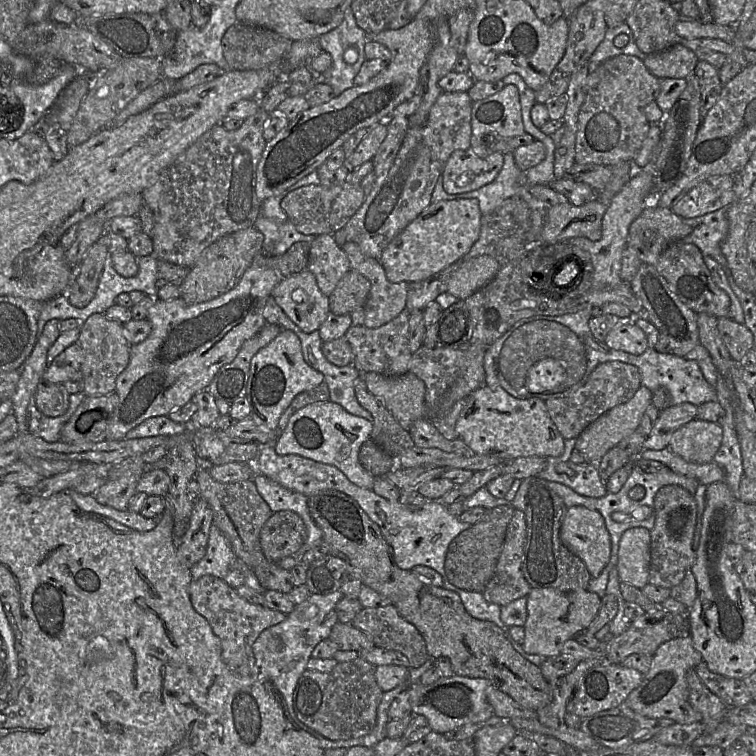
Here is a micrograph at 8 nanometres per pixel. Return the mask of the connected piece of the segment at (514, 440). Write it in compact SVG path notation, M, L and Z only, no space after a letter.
M483 385L473 391L463 402L455 430L457 437L465 442L470 453L497 457L504 461L528 456L557 457L564 452L565 439L552 421L545 401L537 397L515 398L501 386Z

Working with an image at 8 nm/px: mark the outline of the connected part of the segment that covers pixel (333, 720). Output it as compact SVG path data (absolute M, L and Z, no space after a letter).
M358 657L349 662L337 663L329 672L306 669L300 677L293 694L293 708L297 719L328 740L349 740L370 734L376 726L377 710L383 693L376 677L376 667Z

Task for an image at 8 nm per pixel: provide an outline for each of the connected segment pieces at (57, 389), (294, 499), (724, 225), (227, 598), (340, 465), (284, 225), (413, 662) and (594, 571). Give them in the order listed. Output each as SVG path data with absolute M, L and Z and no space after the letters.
M42 379L36 391L36 407L48 417L59 417L69 407L69 392L64 384Z
M256 473L253 481L256 484L258 492L273 512L292 510L303 519L307 527L308 537L301 548L293 555L276 562L281 568L291 570L294 566L302 562L304 554L314 547L322 537L321 530L310 516L307 504L308 497L302 493L283 487L261 473Z
M726 209L683 220L692 231L681 241L692 243L699 248L716 286L723 288L727 295L733 293L726 277L726 270L728 270L726 259L720 249L729 227Z
M204 575L192 580L189 596L195 611L206 619L212 632L220 640L222 659L237 676L250 677L255 672L252 645L264 630L284 622L287 615L263 605L249 603L221 578Z
M318 401L300 408L289 418L286 428L275 441L275 450L279 455L297 454L334 465L354 484L372 489L375 476L359 461L361 445L370 438L372 429L371 421L349 413L340 404Z
M262 213L256 218L254 227L264 235L262 252L268 256L281 256L296 242L311 244L317 236L299 232L289 220L275 221L266 218Z
M393 604L383 607L363 608L351 623L355 628L366 634L375 647L401 653L407 658L410 668L418 668L430 659L426 644L416 627L404 620Z
M583 506L567 508L560 530L564 546L585 564L591 578L600 575L611 555L611 537L602 515Z

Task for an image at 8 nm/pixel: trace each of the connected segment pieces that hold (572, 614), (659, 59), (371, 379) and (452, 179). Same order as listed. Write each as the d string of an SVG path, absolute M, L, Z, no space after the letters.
M553 588L531 589L527 595L522 649L527 654L536 654L544 658L560 655L563 644L584 632L596 618L600 607L601 598L587 589L572 592L561 592Z
M677 43L663 51L648 54L646 68L657 78L686 78L693 74L699 59L696 54Z
M366 372L362 376L369 392L387 407L405 430L409 431L416 420L426 417L426 387L415 374L407 372L401 376L387 377L376 372Z
M471 149L456 150L448 158L441 174L443 188L448 194L460 194L477 190L495 180L503 167L504 154L494 152L485 158L478 157Z

